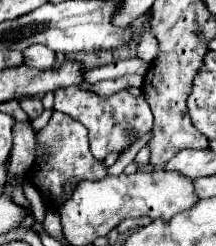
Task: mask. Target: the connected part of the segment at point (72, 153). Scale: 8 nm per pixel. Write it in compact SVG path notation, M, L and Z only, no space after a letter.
M53 111L53 117L49 119L47 127L37 131L37 153L33 171L29 171L27 181L37 187L41 197L59 211L65 203L65 187L67 181L93 181L107 177L107 165L103 161L97 161L89 149L87 129L85 125L73 121L69 115L63 115L59 111Z

